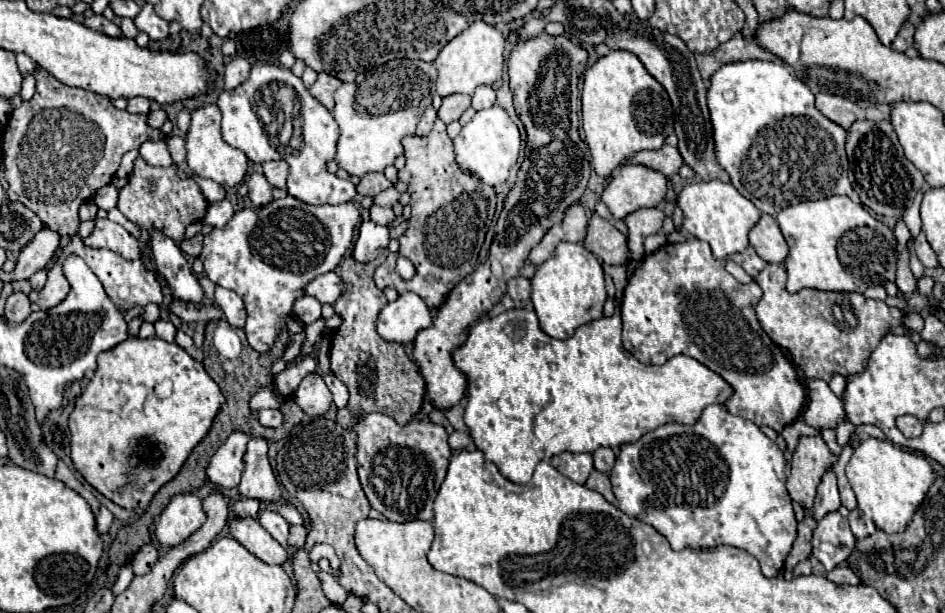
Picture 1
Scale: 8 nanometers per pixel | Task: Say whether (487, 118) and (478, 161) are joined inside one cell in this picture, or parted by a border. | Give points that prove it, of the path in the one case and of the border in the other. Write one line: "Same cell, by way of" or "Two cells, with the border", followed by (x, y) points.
Same cell, by way of (481, 139)

